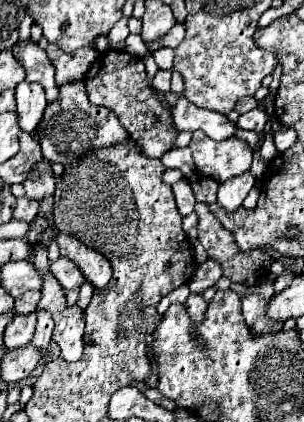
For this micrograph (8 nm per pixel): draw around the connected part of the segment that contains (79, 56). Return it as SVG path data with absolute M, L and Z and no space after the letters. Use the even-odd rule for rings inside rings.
M48 45L46 53L56 69L56 83L58 85L66 85L66 81L84 81L92 61L98 57L96 49L82 49L74 55L68 55L56 45Z

